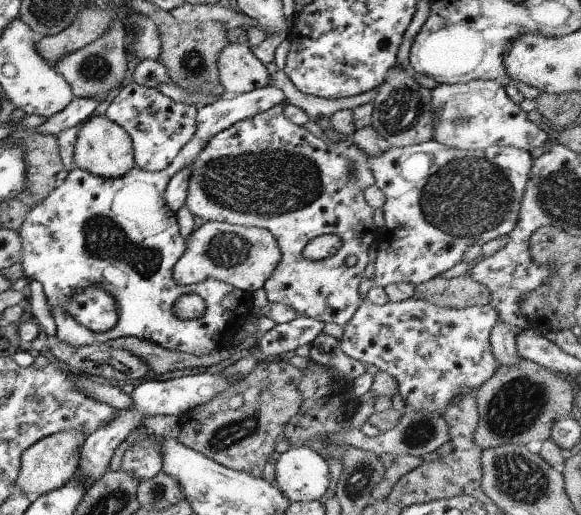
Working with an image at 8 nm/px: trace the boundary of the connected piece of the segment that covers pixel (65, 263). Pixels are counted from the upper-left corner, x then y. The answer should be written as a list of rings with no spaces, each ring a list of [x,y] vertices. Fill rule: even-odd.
[[[272,85],[238,95],[232,100],[217,99],[210,105],[199,107],[195,115],[195,130],[192,138],[181,148],[176,157],[162,171],[149,172],[134,166],[127,174],[116,179],[102,179],[88,172],[73,169],[43,200],[40,200],[24,216],[17,234],[21,239],[20,268],[23,277],[37,281],[43,296],[50,306],[56,328],[55,340],[82,347],[103,344],[121,337],[135,337],[154,342],[170,351],[181,351],[196,356],[209,354],[213,349],[228,348],[233,337],[240,332],[248,320],[252,309],[250,293],[234,289],[228,284],[215,279],[192,285],[176,285],[171,278],[171,267],[185,252],[185,239],[180,237],[174,213],[164,203],[163,193],[172,176],[180,170],[190,167],[198,154],[204,149],[211,137],[228,129],[240,120],[265,112],[270,107],[286,102],[283,93]],[[98,285],[105,289],[115,301],[118,319],[115,326],[104,333],[94,333],[84,329],[74,319],[63,312],[63,305],[74,297],[74,291],[86,286]],[[196,294],[202,301],[204,311],[194,319],[180,319],[173,310],[176,300],[181,295]]]

